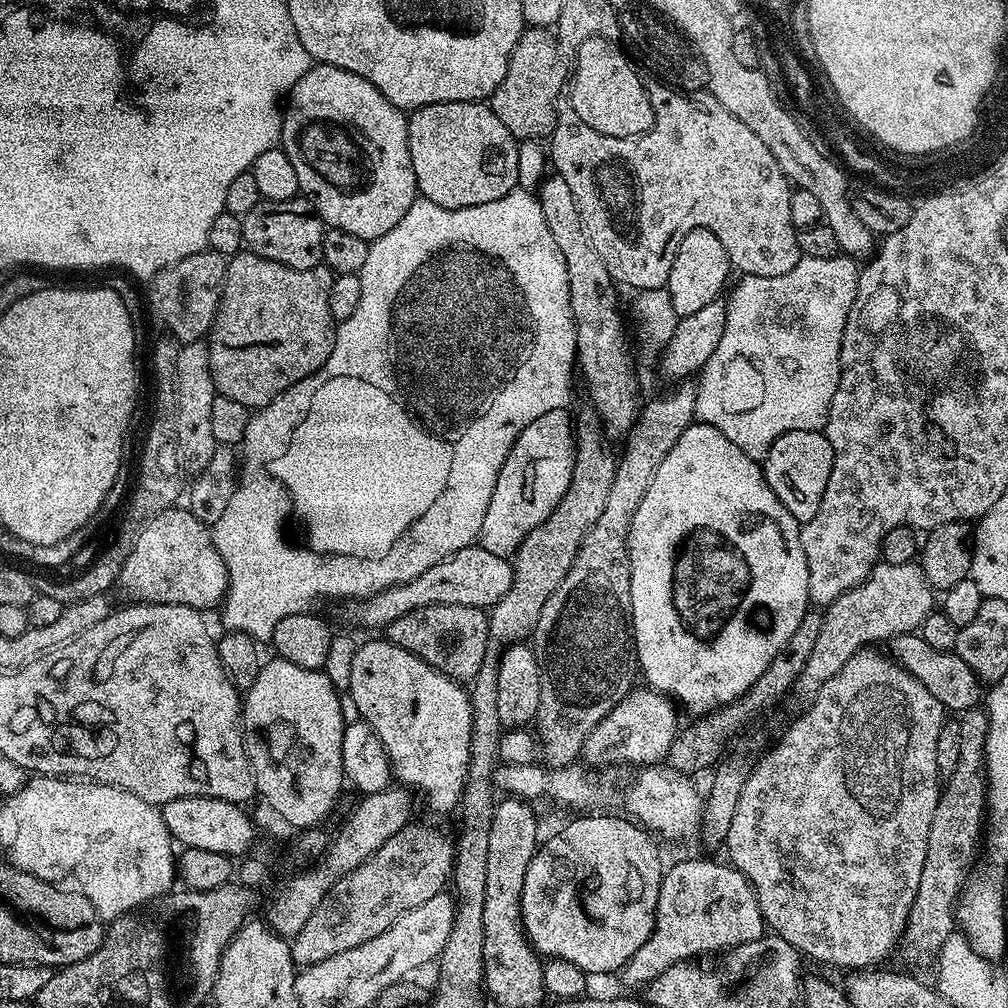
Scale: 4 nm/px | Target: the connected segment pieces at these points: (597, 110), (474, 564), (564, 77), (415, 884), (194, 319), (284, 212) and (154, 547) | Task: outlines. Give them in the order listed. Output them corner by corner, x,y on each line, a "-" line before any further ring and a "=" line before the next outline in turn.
600,34
591,36
576,49
568,103
580,121
600,134
635,138
648,132
654,124
651,95
644,90
635,68
628,62
627,53
604,38
=
479,546
463,548
450,558
438,562
438,566
430,566
426,574
418,574
405,584
395,584
373,596
363,597
362,602
356,602
352,608
352,616
360,624
368,628
387,629
394,618
402,618
402,614
410,614
410,610
418,610
431,604
453,604
454,606
474,606
485,610
510,590
512,581
512,560
506,556
490,554
490,550
=
525,27
524,33
518,38
518,46
514,46
506,78
502,78
498,90
494,90
490,97
492,112
498,114
502,126
506,126
506,130
510,130
517,141
540,142
551,137
556,125
560,91
563,88
565,91
570,80
570,68
564,65
563,54
559,39
547,28
=
410,822
405,828
398,830
394,838
386,838
386,842
382,842
380,849
369,860
364,860
357,868
347,872
341,880
337,880
322,898
322,902
318,902
314,914
306,918
306,926
302,926
302,930
298,930
298,934
290,940
292,961
297,966
320,963
332,955
341,954
344,950
361,946
362,942
382,934
396,919
402,917
402,914
445,891
452,874
453,837
451,835
448,837
446,833
439,832
428,824
416,823
=
205,250
198,254
190,254
190,258
182,258
182,262
174,262
174,266
163,268
156,273
147,285
146,300
164,319
169,333
181,344
189,344
195,340
204,340
212,331
212,323
220,308
220,289
224,287
224,275
228,269
228,260
222,254
=
306,198
282,202
264,200
254,206
250,214
242,217
244,248
262,258
270,258
270,262
282,262
282,266
290,266
294,270
321,267
325,231
326,225
316,212
316,207
=
184,506
162,510
136,533
134,550
120,571
118,588
132,602
181,604
197,610
212,608
228,594
228,571
212,541
209,525
198,522

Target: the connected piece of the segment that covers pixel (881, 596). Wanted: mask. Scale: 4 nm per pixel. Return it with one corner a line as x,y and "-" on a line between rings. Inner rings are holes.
878,562
861,584
846,590
846,594
823,609
822,630
806,666
798,674
794,696
796,694
803,702
811,702
822,686
826,686
826,682
830,682
830,678
834,678
834,674
838,674
838,670
842,670
842,666
846,666
846,662
850,662
850,658
861,648
875,645
875,640
890,642
896,636
916,632
929,612
933,611
932,595
932,583
919,563
890,566

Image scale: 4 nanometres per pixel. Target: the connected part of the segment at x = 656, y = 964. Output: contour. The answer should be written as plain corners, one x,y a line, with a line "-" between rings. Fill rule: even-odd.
680,860
665,871
658,894
654,930
622,969
622,977
630,987
643,989
654,978
670,970
670,966
704,958
700,956
707,952
723,953
765,935
764,915
752,883
731,863
723,863

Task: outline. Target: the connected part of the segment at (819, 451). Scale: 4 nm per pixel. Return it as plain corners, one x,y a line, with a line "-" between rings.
790,430
772,443
762,467
770,490
778,494
778,502
782,502
796,520
803,522
818,514
822,494
826,494
826,482
830,482
830,470
834,470
834,450
823,431

